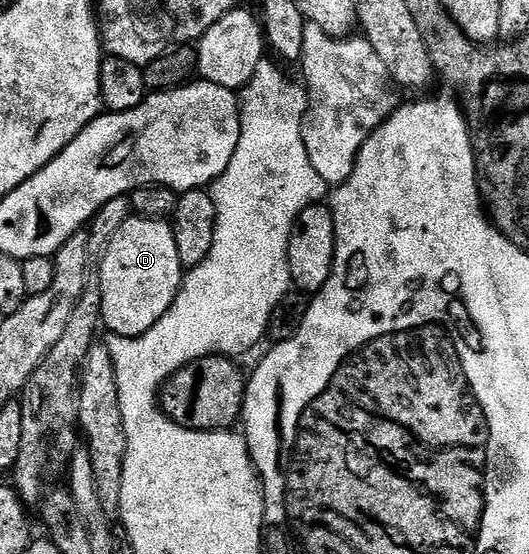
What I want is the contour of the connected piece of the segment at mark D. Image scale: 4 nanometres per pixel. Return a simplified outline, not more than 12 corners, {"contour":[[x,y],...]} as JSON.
{"contour":[[127,220],[101,257],[102,323],[140,336],[183,284],[174,227]]}

